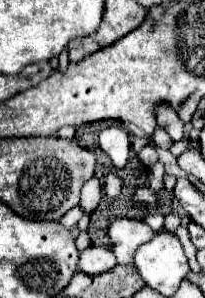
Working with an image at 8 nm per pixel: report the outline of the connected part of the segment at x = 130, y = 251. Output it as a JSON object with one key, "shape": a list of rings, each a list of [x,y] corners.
{"shape":[[[115,219],[109,225],[109,237],[113,243],[113,253],[119,265],[131,265],[133,255],[139,245],[147,243],[155,233],[141,219]]]}

